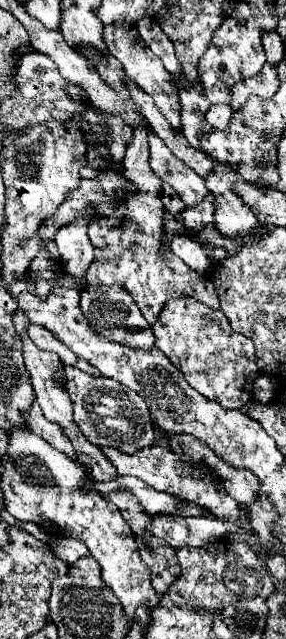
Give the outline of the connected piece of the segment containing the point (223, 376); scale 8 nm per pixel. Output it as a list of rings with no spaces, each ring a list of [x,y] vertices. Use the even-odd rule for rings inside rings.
[[[189,295],[175,297],[163,305],[163,311],[151,329],[155,335],[155,345],[201,395],[221,403],[227,409],[239,409],[251,399],[253,383],[259,377],[255,347],[251,339],[231,331],[231,325],[221,309],[211,309]]]

